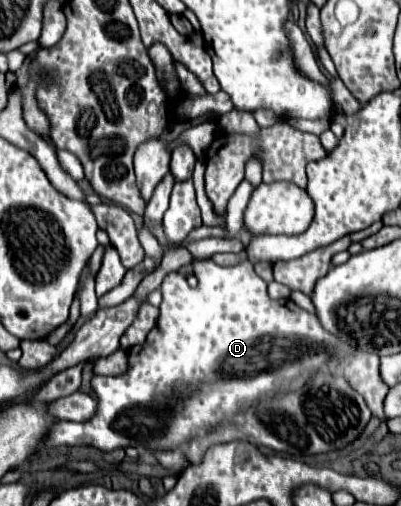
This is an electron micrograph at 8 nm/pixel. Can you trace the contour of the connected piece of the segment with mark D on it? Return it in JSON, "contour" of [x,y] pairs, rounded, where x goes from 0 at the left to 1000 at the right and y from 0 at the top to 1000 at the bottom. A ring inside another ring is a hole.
{"contour":[[[484,514],[479,518],[484,526],[484,542],[494,549],[494,565],[489,569],[474,569],[464,549],[449,542],[449,538],[424,538],[414,542],[409,557],[404,557],[404,601],[399,601],[399,628],[389,636],[389,644],[374,652],[369,668],[359,680],[344,680],[344,684],[329,684],[319,692],[319,727],[309,739],[294,739],[294,743],[234,743],[224,763],[244,787],[244,818],[234,818],[234,826],[224,826],[224,834],[145,834],[145,842],[135,842],[135,850],[125,850],[125,866],[115,866],[115,885],[135,885],[135,881],[234,881],[234,885],[249,885],[249,889],[289,889],[289,885],[314,885],[314,881],[334,881],[334,885],[369,885],[369,889],[429,889],[429,885],[449,885],[459,881],[479,862],[484,854],[524,854],[529,846],[539,846],[544,838],[554,834],[574,834],[584,830],[584,822],[643,794],[658,779],[688,779],[688,775],[703,775],[703,763],[693,763],[688,755],[723,755],[733,747],[763,747],[773,743],[778,735],[808,727],[808,719],[818,719],[818,711],[828,708],[823,700],[868,700],[878,692],[878,684],[848,676],[838,664],[828,664],[823,656],[813,656],[803,648],[803,640],[793,636],[793,628],[753,609],[743,609],[728,593],[678,593],[663,577],[663,557],[633,538],[633,526],[623,514],[608,514],[589,526],[544,526],[534,522],[529,514]]]}

